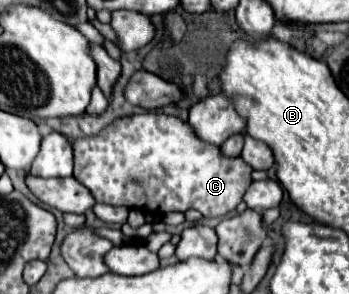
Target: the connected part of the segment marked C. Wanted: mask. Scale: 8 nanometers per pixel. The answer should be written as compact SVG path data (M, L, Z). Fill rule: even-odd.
M146 112L124 116L114 120L96 136L74 140L74 178L90 190L96 202L136 208L156 216L172 210L186 212L190 208L198 210L204 218L226 216L242 202L244 192L252 184L250 174L252 168L242 158L224 156L218 146L202 142L188 122L182 122L180 118L168 114Z

